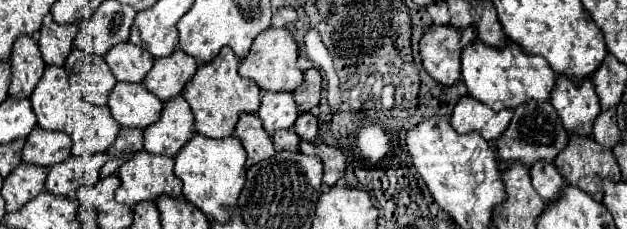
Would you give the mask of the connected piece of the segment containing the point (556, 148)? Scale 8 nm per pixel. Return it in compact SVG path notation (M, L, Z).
M528 100L520 104L514 110L510 126L496 140L496 148L502 160L520 160L528 168L536 160L552 162L558 156L558 152L564 148L564 144L566 144L566 130L562 126L558 112L552 108L550 102L540 102L540 100Z

